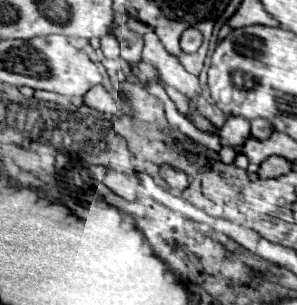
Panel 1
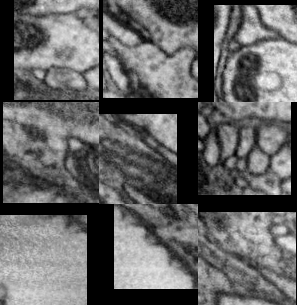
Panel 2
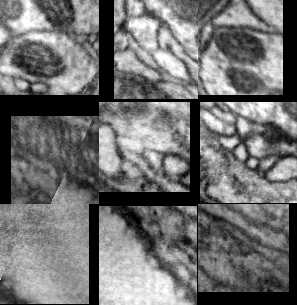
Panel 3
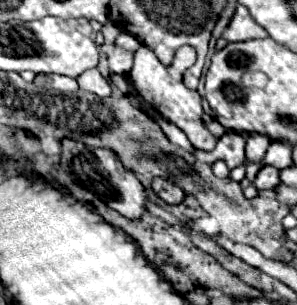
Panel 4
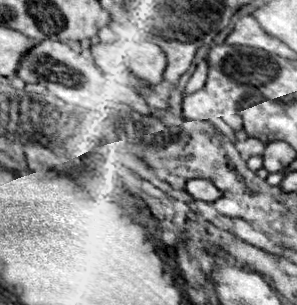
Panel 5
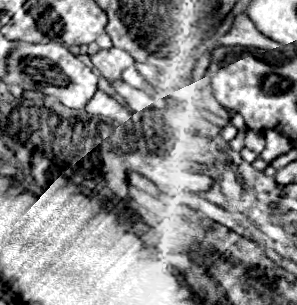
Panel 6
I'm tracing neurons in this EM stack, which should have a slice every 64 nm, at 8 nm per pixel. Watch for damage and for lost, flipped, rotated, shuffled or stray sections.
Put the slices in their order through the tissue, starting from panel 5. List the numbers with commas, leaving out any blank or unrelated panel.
5, 6, 3, 1, 4, 2

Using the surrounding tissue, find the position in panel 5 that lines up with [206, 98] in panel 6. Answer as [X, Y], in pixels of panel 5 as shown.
[180, 117]

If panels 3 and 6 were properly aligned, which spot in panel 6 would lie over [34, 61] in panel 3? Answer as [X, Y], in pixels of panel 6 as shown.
[24, 70]

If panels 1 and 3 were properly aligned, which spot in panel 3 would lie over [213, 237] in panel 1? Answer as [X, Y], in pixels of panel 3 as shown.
[208, 222]

